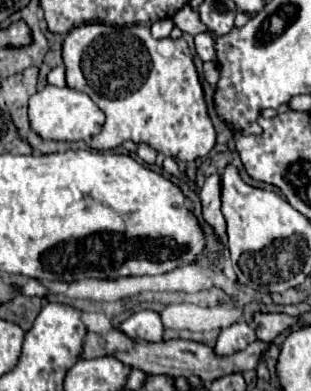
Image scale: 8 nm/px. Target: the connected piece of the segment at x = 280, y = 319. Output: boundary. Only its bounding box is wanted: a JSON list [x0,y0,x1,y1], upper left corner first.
[251,313,293,341]

